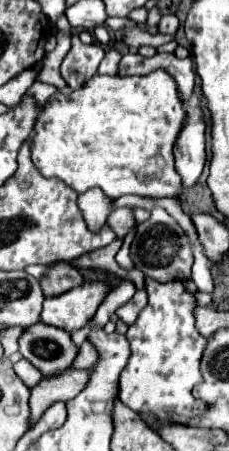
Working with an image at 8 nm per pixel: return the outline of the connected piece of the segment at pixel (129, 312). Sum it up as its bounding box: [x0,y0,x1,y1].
[116,290,147,326]

